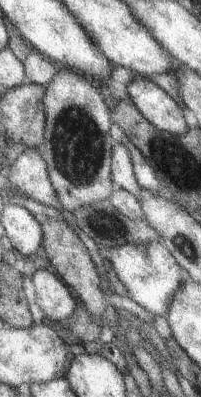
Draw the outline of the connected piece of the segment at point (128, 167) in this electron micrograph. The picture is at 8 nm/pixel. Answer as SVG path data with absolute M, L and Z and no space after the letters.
M113 143L111 153L112 181L114 186L124 189L134 197L140 197L141 187L134 177L132 157L122 143Z

